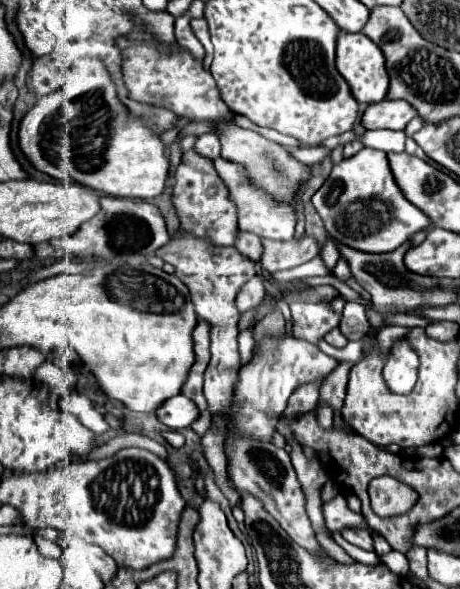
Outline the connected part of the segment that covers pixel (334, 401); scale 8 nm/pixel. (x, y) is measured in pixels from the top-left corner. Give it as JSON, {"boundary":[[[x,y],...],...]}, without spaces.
{"boundary":[[[339,362],[333,372],[325,378],[321,386],[321,400],[329,404],[333,410],[339,410],[345,400],[347,392],[347,380],[349,380],[349,370],[353,368],[355,362]]]}

